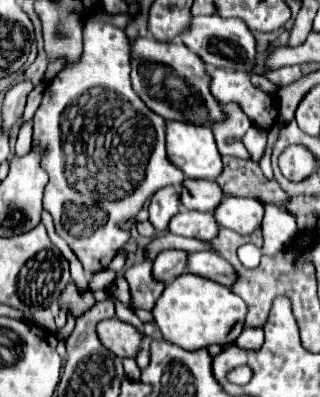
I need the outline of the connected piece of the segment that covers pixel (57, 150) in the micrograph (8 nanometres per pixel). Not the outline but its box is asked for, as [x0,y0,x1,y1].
[32,22,184,274]

